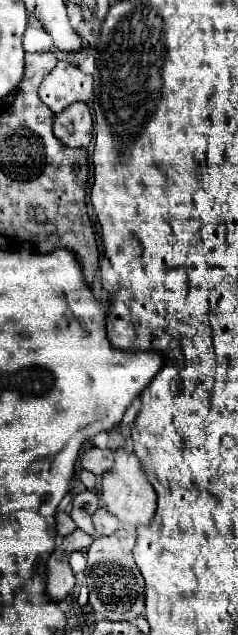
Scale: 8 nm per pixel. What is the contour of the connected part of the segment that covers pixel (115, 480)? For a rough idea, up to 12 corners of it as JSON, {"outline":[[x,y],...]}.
{"outline":[[114,451],[102,501],[122,523],[148,525],[156,491],[138,457]]}

